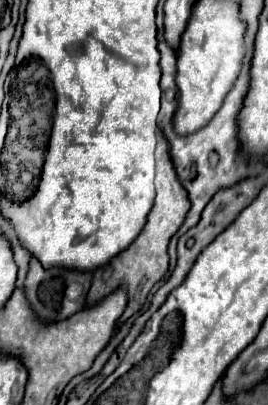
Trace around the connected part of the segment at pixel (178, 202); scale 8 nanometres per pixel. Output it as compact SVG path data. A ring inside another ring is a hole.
M160 127L156 131L156 137L158 137L158 147L156 147L156 181L154 181L156 183L156 201L154 201L154 207L150 211L150 217L146 217L146 225L144 225L142 233L134 239L134 243L130 243L130 247L126 247L126 251L118 253L106 265L102 265L102 267L98 267L94 271L92 287L90 287L88 297L86 297L86 305L92 305L92 303L100 301L104 295L112 293L116 287L126 285L128 291L130 291L130 301L128 301L128 307L126 307L120 323L140 311L140 307L144 305L146 295L150 293L150 289L168 271L168 253L166 253L168 241L180 229L180 225L184 223L184 217L186 217L186 213L190 209L188 193L182 187L182 183L178 181L174 163L170 159L170 147L168 147L168 141L166 141L166 137L164 137Z

